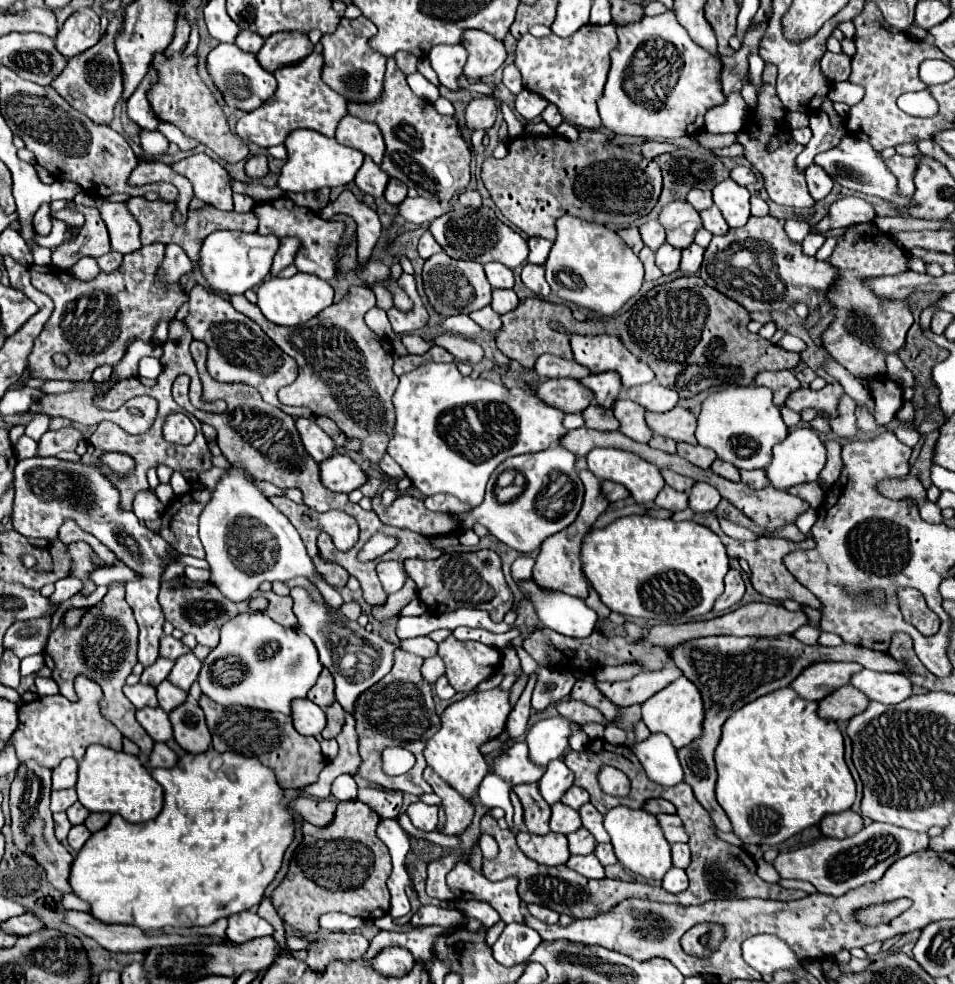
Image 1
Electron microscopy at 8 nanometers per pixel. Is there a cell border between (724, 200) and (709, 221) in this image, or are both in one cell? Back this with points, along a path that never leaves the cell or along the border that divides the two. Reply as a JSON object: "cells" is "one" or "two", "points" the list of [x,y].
{"cells":"two","points":[[714,205],[717,206],[717,208],[719,208],[721,214],[723,215],[723,218],[727,221],[727,224],[730,226],[730,228]]}

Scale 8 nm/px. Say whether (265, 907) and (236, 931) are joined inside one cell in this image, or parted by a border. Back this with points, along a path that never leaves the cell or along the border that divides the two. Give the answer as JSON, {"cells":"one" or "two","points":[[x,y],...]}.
{"cells":"two","points":[[255,909],[261,918],[264,918],[273,926],[273,935]]}

